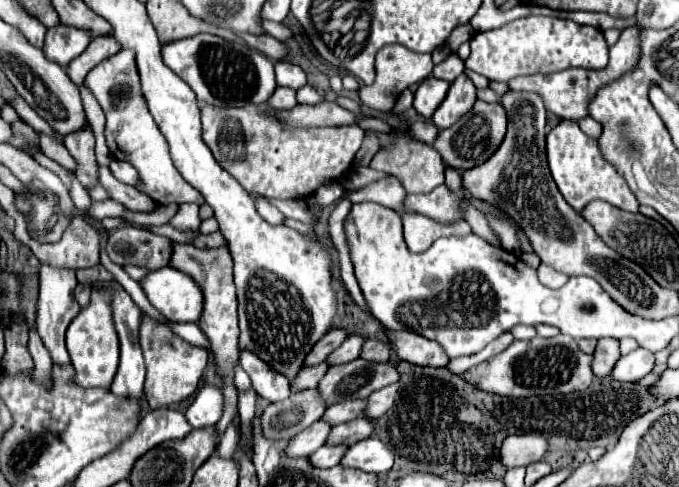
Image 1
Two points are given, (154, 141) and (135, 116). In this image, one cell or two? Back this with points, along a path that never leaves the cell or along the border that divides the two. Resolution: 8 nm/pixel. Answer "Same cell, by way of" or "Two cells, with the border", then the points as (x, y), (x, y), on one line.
Same cell, by way of (142, 129)

